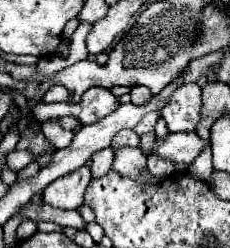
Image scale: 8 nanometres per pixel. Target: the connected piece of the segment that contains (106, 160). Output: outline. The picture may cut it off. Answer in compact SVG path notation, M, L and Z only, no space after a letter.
M103 148L89 158L87 166L91 168L93 178L99 178L111 170L111 162L113 162L113 148Z

